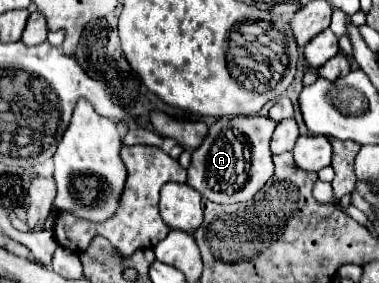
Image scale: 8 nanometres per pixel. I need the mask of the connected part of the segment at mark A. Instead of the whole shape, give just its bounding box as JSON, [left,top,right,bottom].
[189,117,275,203]

